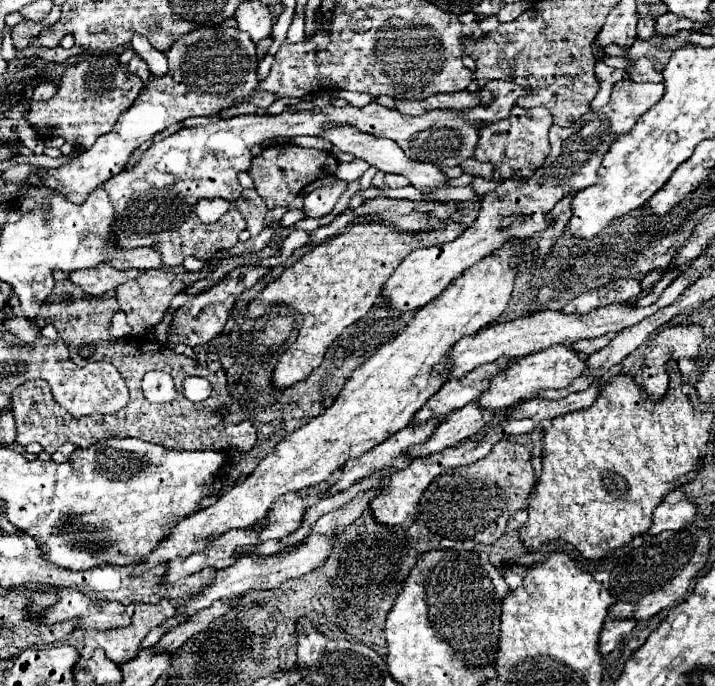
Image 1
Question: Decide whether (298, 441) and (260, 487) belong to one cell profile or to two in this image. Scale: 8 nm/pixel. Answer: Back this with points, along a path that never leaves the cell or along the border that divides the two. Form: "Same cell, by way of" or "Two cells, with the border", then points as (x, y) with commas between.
Same cell, by way of (288, 451)

